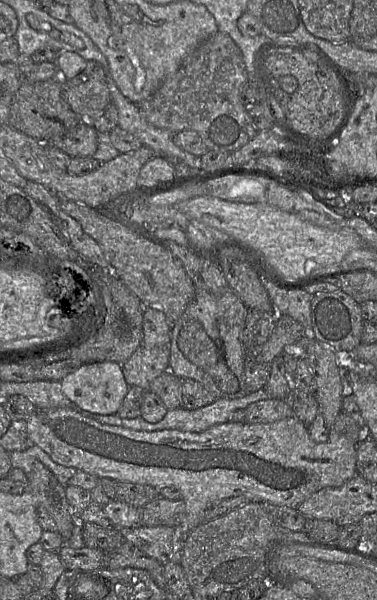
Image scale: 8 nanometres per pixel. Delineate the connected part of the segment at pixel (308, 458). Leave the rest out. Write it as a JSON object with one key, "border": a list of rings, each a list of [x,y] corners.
{"border":[[[51,408],[49,410],[36,410],[23,424],[22,427],[26,437],[30,442],[36,444],[43,449],[54,462],[67,467],[73,467],[82,470],[98,478],[110,478],[115,481],[131,482],[137,484],[151,485],[157,489],[164,487],[173,487],[180,491],[181,499],[184,501],[185,509],[183,513],[183,521],[176,528],[177,531],[185,536],[193,529],[204,522],[205,510],[214,503],[231,498],[234,496],[245,496],[249,501],[257,501],[260,503],[269,503],[276,506],[286,506],[295,508],[307,500],[312,494],[327,487],[339,487],[357,475],[357,444],[342,435],[332,435],[330,430],[330,438],[326,442],[315,442],[309,435],[309,430],[295,416],[278,420],[270,423],[249,423],[249,422],[224,422],[215,424],[202,432],[189,432],[177,429],[163,429],[157,431],[134,430],[123,426],[115,426],[101,423],[93,418],[84,416],[78,408]]]}

